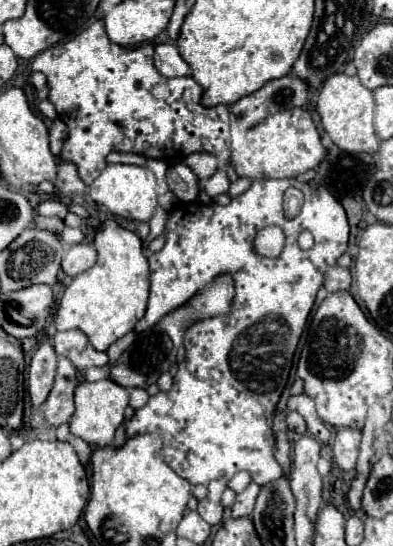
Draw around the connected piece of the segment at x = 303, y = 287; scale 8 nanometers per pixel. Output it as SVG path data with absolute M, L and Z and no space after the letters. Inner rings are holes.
M254 179L252 187L232 197L228 205L204 205L190 203L174 209L166 225L166 245L160 253L149 257L150 290L146 315L136 323L134 331L144 331L152 327L164 313L178 307L178 301L186 301L200 291L200 285L210 281L218 273L232 273L236 281L236 301L228 315L212 317L190 327L184 339L186 357L178 367L174 385L170 391L160 391L140 407L134 419L128 423L128 435L160 431L164 437L162 455L166 463L192 485L202 483L208 487L208 497L198 501L198 513L208 525L218 525L224 519L224 509L220 505L220 495L226 489L228 479L238 473L250 473L252 481L260 487L284 477L284 469L272 457L274 433L272 419L276 403L288 383L294 351L310 317L316 301L318 289L324 285L324 271L336 265L338 257L346 253L350 239L350 223L340 201L326 187L310 187L296 179ZM288 187L298 187L304 191L304 205L296 219L286 219L282 213L282 199ZM278 225L284 229L286 245L284 251L274 259L264 259L252 251L252 239L258 229ZM308 229L314 235L314 245L310 249L300 249L296 239L298 233Z

